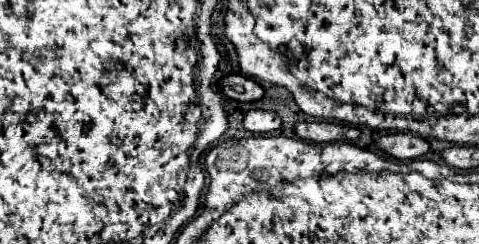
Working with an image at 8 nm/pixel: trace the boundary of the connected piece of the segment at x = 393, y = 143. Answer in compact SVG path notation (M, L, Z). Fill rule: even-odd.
M396 132L396 134L386 134L382 136L376 146L384 150L386 154L398 158L398 160L414 160L420 158L422 154L428 152L428 142L416 134L410 132Z

